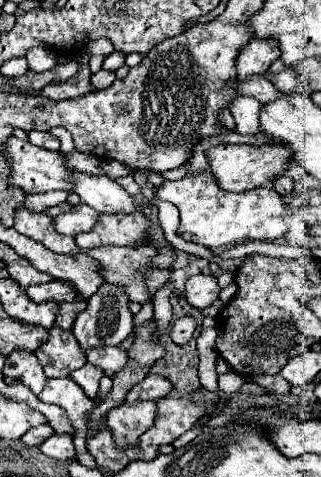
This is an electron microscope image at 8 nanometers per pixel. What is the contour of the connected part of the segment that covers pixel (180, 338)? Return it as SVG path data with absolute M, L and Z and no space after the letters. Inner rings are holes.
M184 316L184 318L178 318L174 320L172 324L172 332L170 332L170 338L174 344L182 346L182 344L188 344L192 338L194 338L194 332L196 332L196 320L192 316Z

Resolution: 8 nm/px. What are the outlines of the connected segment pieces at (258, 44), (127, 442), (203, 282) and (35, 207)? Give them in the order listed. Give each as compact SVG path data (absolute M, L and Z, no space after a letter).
M254 36L244 48L240 48L240 56L236 58L238 78L244 80L250 74L264 74L276 58L280 58L278 42Z
M146 400L138 404L122 404L108 412L106 426L112 432L116 448L124 450L126 446L138 446L138 438L152 428L156 420L156 402Z
M198 274L198 276L190 276L186 280L184 294L186 294L188 304L192 304L194 308L206 308L218 298L220 286L218 286L214 276Z
M44 192L44 194L26 194L26 200L24 200L24 206L30 210L30 212L44 212L46 208L50 206L58 206L62 202L66 202L68 198L68 192Z

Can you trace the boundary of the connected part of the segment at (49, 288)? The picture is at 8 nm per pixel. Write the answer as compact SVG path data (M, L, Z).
M52 280L46 284L30 286L26 288L28 296L34 302L44 302L44 300L54 300L54 302L74 302L78 298L76 288L68 280Z

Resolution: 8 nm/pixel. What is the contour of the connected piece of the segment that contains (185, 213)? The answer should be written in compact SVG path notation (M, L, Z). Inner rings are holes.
M200 172L200 174L192 174L192 176L184 176L180 180L164 180L162 186L156 188L156 196L160 200L168 200L172 202L178 210L180 210L180 226L176 230L178 236L182 236L188 242L196 242L202 244L210 250L218 250L230 244L238 244L242 240L274 240L280 238L288 232L292 218L296 214L296 210L290 210L282 200L280 194L276 194L272 188L262 186L262 188L254 188L248 192L224 192L222 188L218 188L214 176L210 172Z

